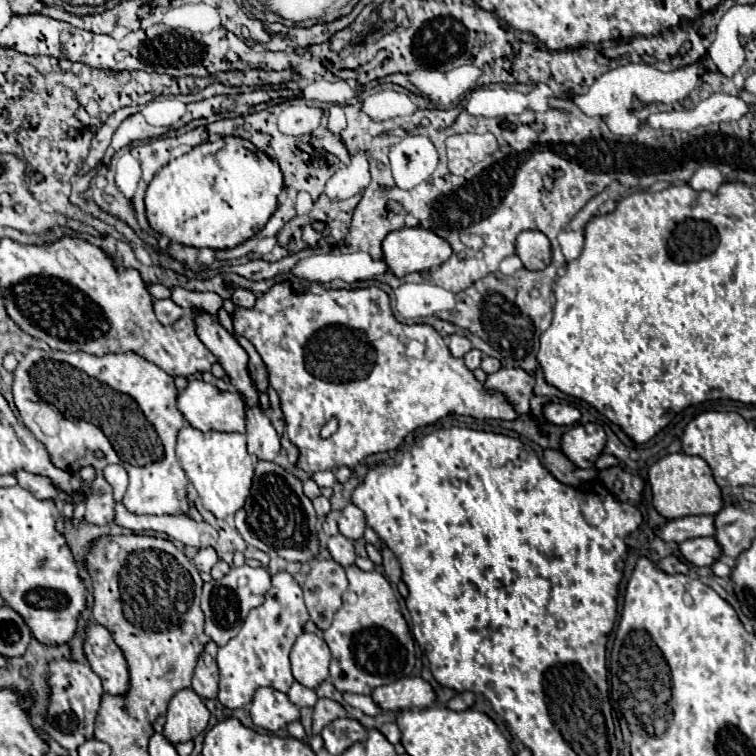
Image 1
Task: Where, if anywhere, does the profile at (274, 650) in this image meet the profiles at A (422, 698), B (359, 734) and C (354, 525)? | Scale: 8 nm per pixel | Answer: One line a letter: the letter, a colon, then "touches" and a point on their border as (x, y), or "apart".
A: apart
B: apart
C: apart

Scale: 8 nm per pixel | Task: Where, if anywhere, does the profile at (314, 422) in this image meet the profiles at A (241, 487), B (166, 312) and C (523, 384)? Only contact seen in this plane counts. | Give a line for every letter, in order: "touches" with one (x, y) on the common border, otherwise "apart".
A: apart
B: apart
C: touches (503, 396)

